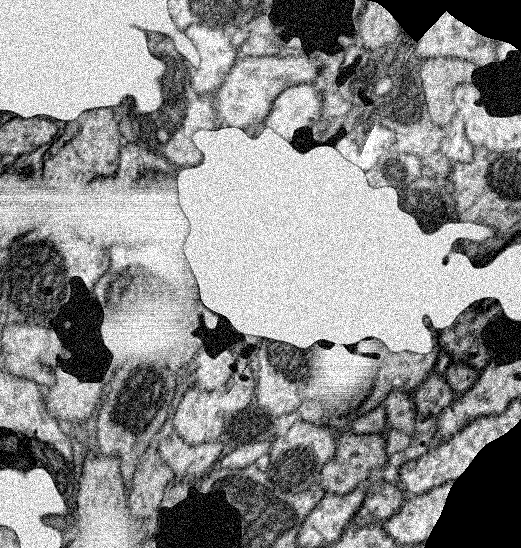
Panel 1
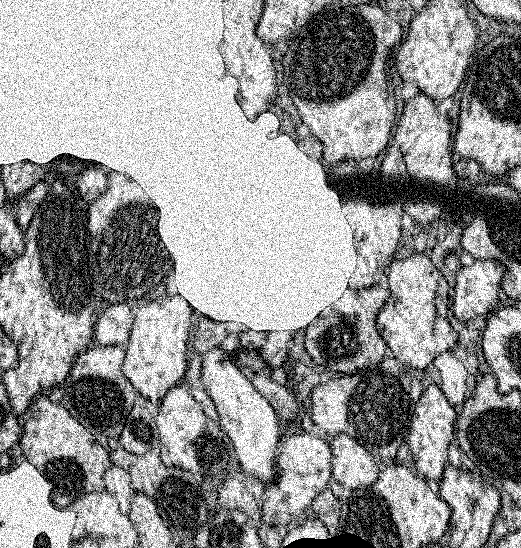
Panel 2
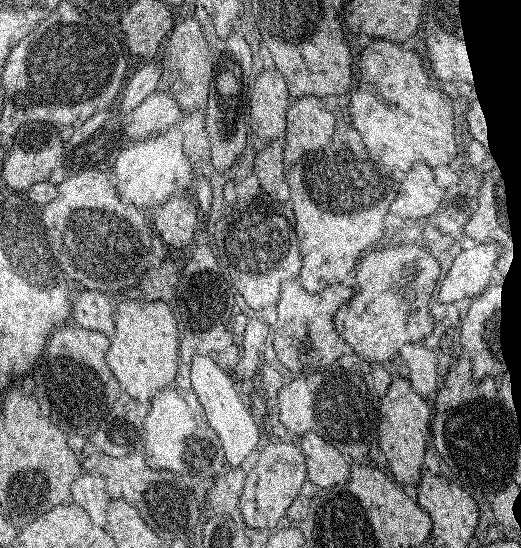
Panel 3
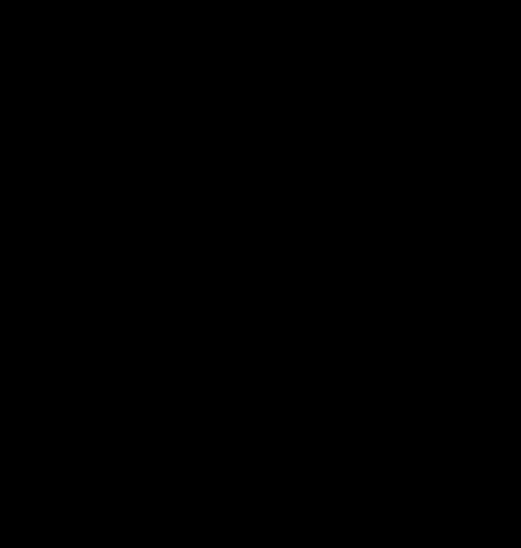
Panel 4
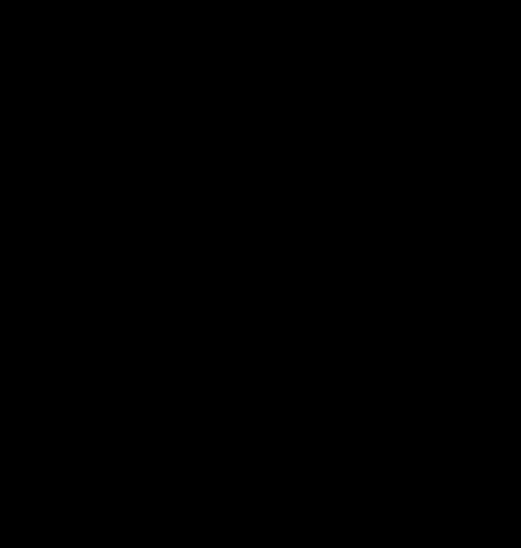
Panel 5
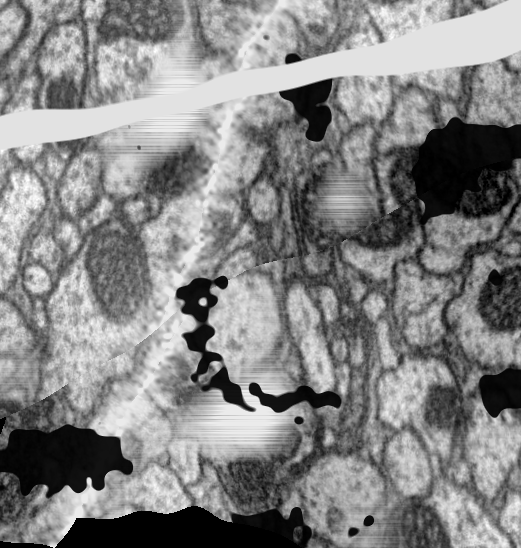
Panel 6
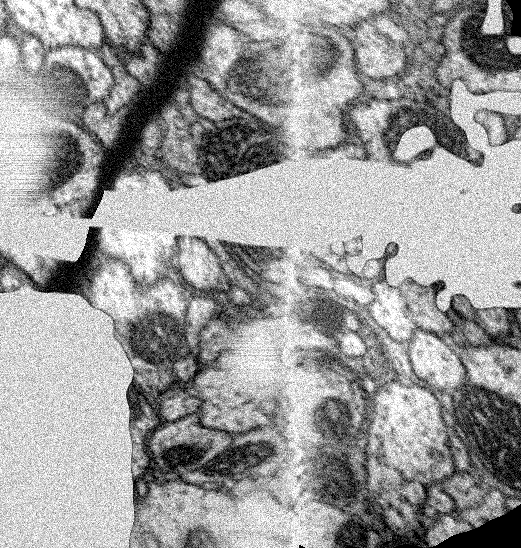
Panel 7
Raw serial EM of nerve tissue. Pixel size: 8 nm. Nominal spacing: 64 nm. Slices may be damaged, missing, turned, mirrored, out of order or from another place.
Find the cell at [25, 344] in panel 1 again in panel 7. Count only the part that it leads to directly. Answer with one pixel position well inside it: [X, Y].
[219, 44]

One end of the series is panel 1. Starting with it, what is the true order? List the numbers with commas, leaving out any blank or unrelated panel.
1, 2, 3, 6, 7

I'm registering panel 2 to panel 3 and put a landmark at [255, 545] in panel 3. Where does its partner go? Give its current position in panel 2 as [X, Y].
[270, 547]

